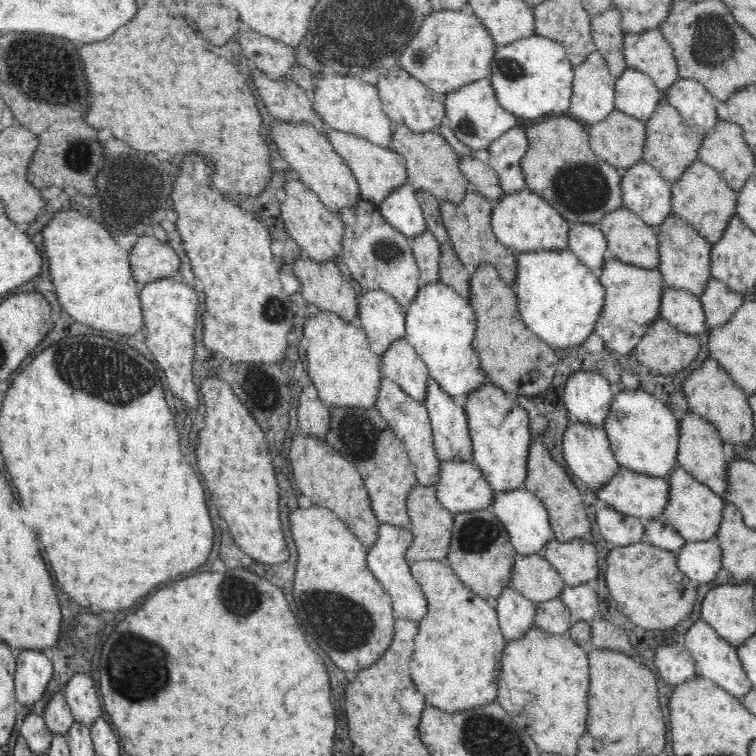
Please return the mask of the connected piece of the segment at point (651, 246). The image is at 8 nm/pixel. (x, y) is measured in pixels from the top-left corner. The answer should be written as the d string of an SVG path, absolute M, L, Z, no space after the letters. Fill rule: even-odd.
M622 206L614 210L614 212L602 216L598 227L606 235L606 241L608 241L607 254L609 257L638 268L657 269L657 265L660 264L660 251L658 251L656 229L648 226L630 209Z

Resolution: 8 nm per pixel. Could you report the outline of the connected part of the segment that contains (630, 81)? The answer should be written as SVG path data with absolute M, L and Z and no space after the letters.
M627 67L613 86L615 108L643 122L652 116L657 104L664 100L664 93L654 81L634 68Z

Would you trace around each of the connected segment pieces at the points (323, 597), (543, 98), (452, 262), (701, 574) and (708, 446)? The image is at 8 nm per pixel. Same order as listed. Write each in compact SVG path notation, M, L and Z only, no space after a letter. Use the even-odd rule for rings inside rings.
M312 505L308 509L297 508L289 514L289 520L291 524L291 532L293 541L295 542L298 559L296 565L296 575L294 577L294 612L296 616L300 618L304 630L316 640L316 644L332 658L332 662L342 668L342 670L350 672L358 672L362 668L368 668L376 660L380 659L382 654L388 650L394 636L394 615L392 610L392 601L390 595L384 590L384 587L380 586L380 581L372 575L366 562L366 552L368 552L368 546L362 544L357 536L329 509L326 507L320 507L318 505Z
M534 34L514 40L512 44L498 46L492 56L492 62L490 62L489 79L496 99L504 107L504 110L512 112L517 117L526 118L526 120L536 120L536 118L542 118L547 114L554 117L568 115L572 97L573 67L561 44L550 37Z
M449 241L440 244L439 280L452 288L462 299L469 300L469 280L472 268L465 265Z
M715 539L685 543L676 552L676 566L692 583L710 582L722 568L720 545Z
M688 411L678 425L680 426L680 444L677 445L676 462L684 467L700 482L708 485L717 495L725 490L724 442L722 442L717 429L710 421L693 411Z

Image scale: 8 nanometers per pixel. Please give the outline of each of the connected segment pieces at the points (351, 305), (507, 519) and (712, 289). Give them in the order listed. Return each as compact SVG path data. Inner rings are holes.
M301 255L292 262L292 268L293 274L299 280L301 295L308 307L314 307L320 311L326 309L328 312L336 312L336 315L350 323L358 321L357 294L335 262L312 261Z
M524 487L508 490L508 492L496 492L490 509L496 513L496 518L500 519L503 528L508 531L510 543L520 555L530 556L533 553L542 553L544 546L555 538L544 503Z
M710 276L706 282L705 292L701 294L701 307L710 329L727 324L733 313L743 304L744 294L736 293L723 281Z

